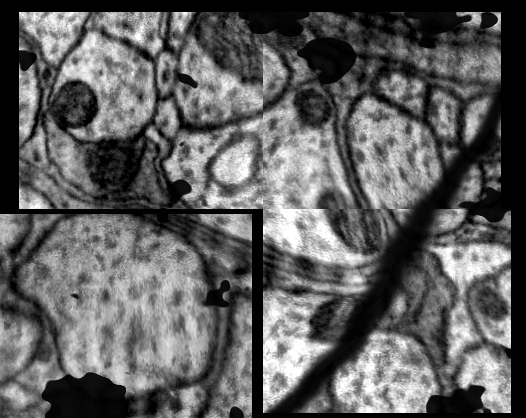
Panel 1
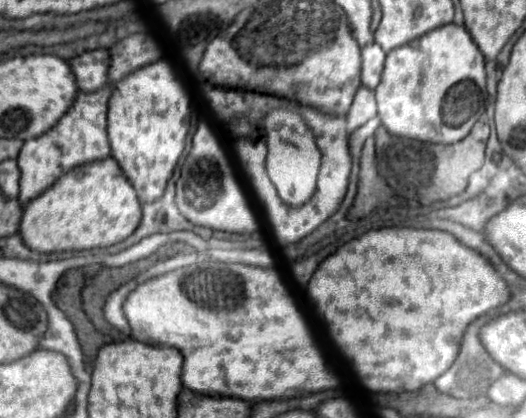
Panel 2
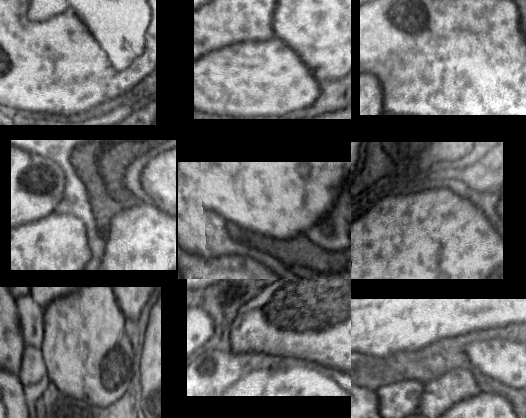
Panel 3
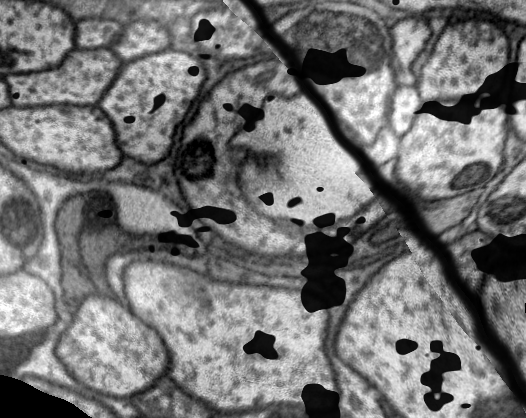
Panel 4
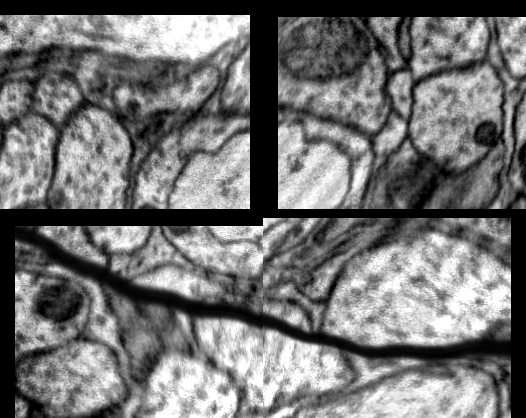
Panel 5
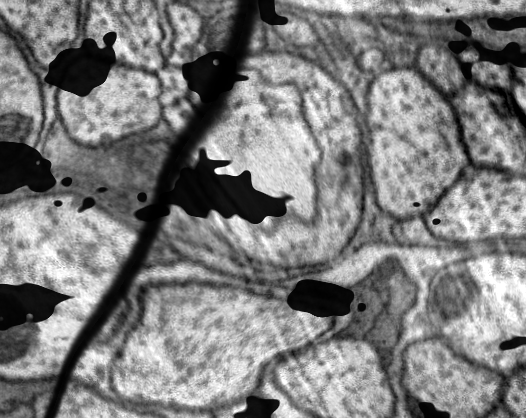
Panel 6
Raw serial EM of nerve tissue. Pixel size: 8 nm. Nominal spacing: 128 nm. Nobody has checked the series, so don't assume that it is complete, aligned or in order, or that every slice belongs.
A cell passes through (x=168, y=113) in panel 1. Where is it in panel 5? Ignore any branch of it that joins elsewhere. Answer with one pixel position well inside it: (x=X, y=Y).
(x=390, y=139)

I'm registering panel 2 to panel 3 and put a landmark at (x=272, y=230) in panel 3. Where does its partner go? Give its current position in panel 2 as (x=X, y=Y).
(x=413, y=382)

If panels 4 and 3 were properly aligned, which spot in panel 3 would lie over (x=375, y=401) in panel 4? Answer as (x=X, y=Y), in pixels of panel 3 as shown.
(x=233, y=226)

